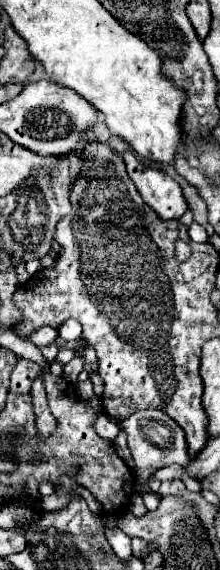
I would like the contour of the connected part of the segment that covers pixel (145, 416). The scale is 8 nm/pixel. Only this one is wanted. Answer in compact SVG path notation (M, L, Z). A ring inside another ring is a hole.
M139 410L133 416L129 416L127 420L123 420L119 426L127 434L129 450L133 454L133 460L137 466L135 474L141 482L151 478L159 468L169 466L173 462L177 462L181 466L189 464L185 434L183 434L181 426L173 418L169 418L165 412L161 412L161 410Z

